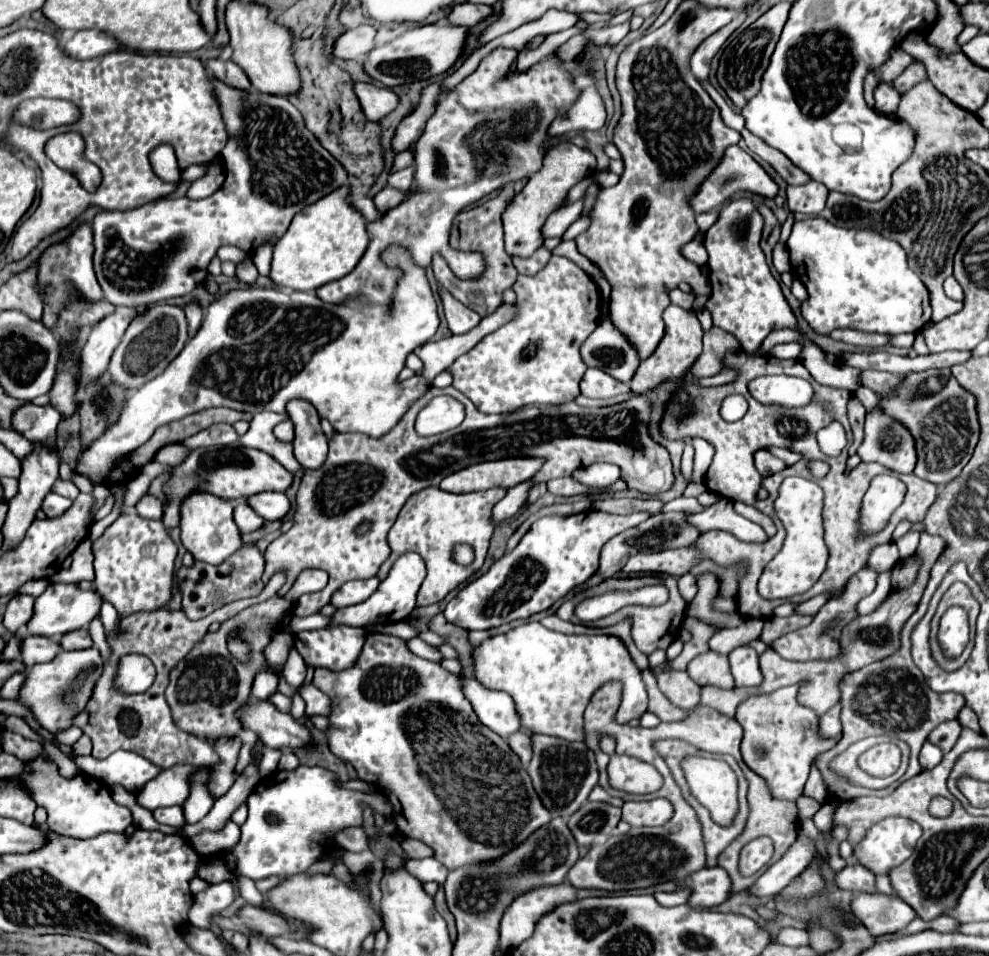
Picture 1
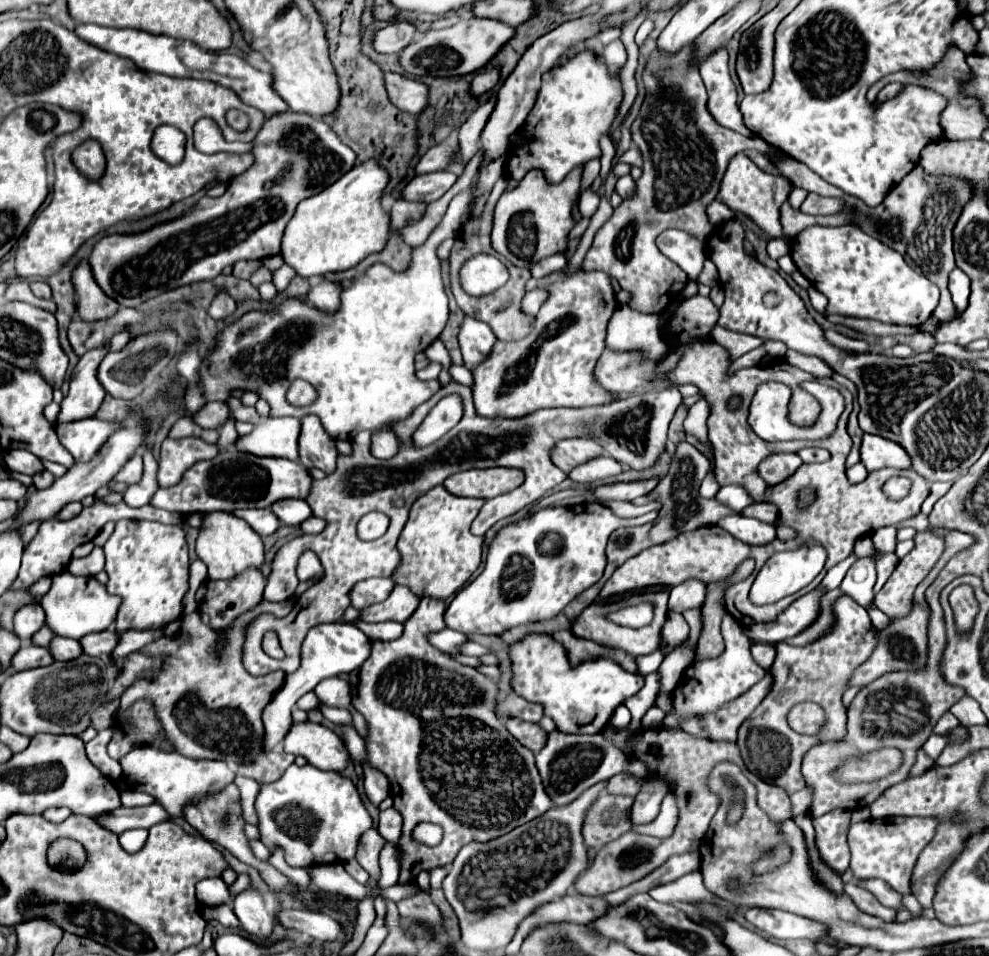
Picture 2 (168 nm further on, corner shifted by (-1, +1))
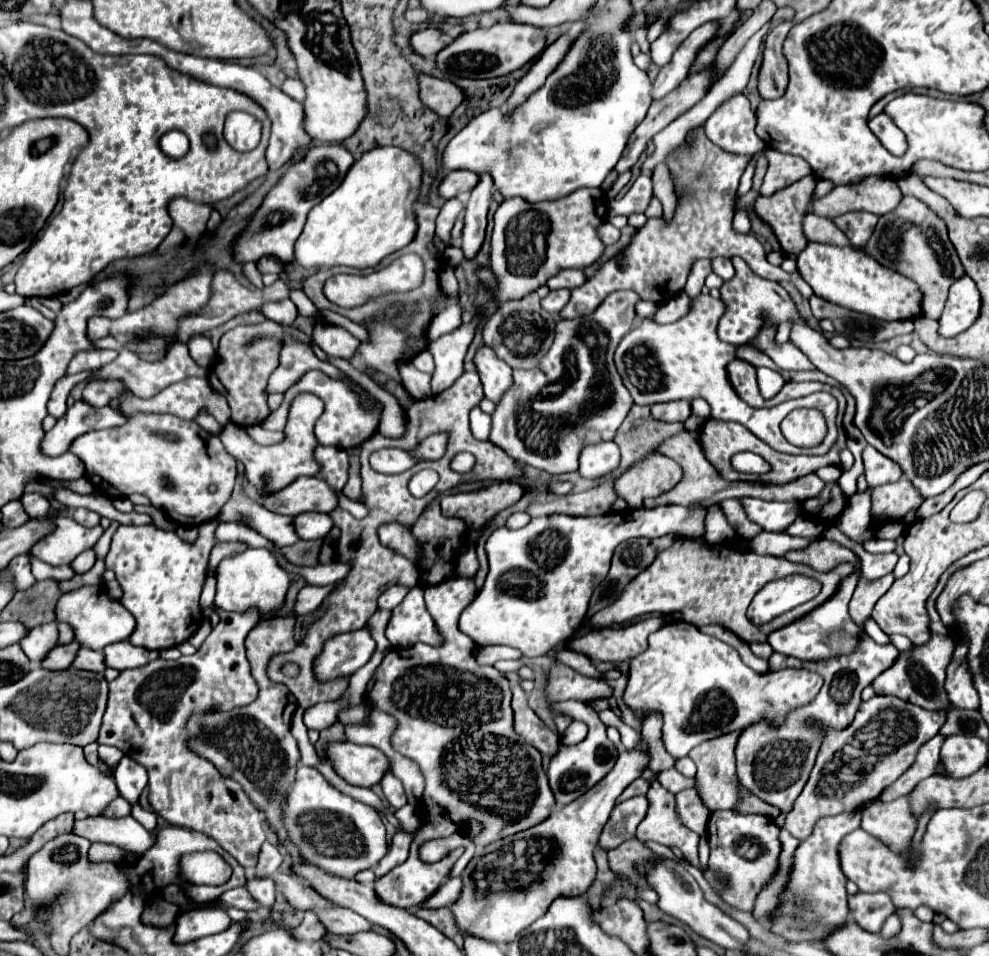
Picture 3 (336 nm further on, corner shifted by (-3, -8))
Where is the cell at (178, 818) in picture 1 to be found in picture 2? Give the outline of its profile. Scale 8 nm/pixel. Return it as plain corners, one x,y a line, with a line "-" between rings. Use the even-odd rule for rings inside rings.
153,802
153,804
141,806
141,808
121,806
119,810
111,812
109,818
99,818
99,824
105,826
107,830
113,830
115,834
121,834
131,828
151,828
165,820
169,820
167,810
159,802

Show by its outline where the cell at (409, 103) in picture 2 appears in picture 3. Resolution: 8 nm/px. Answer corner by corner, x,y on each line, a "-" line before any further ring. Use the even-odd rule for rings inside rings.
421,75
419,87
427,107
439,111
439,115
445,115
445,117
449,117
465,99
465,93
461,87
431,75

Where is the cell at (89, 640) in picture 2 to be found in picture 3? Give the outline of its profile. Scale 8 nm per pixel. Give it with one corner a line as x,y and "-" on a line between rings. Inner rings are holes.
129,641
113,643
111,647
105,647
103,653
105,653
107,667
113,667
117,671
143,667
143,665
147,665
159,657
157,651
149,651
145,647
135,647

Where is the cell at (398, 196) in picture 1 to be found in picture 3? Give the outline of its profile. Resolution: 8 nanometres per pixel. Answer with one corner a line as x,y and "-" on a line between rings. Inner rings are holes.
465,169
449,171
439,185
439,195
445,199
451,199
451,197
471,191
477,183
479,183
479,175
473,171
465,171

